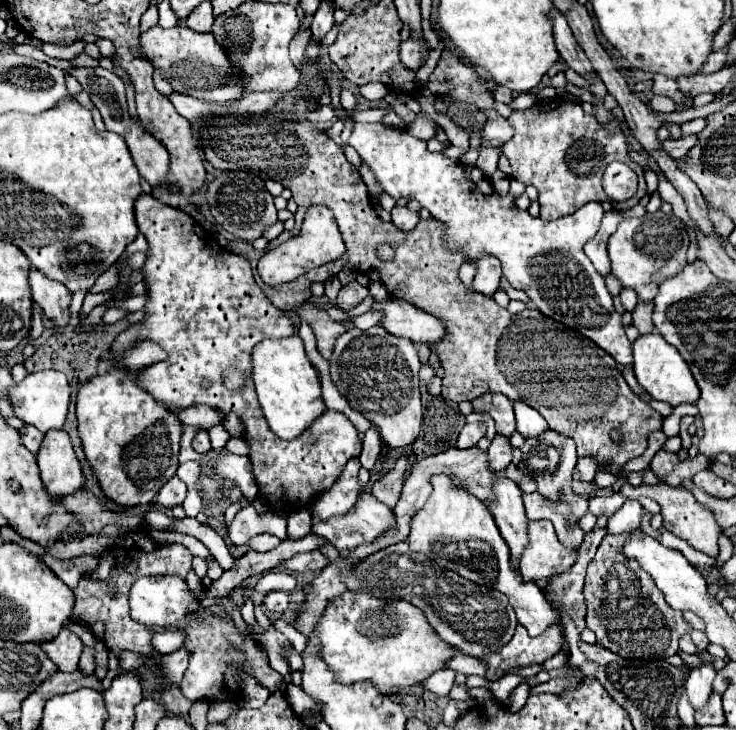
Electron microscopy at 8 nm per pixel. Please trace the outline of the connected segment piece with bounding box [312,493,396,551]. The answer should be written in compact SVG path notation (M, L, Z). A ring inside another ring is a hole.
M360 493L354 507L344 515L332 515L326 521L322 521L318 517L312 517L312 533L316 533L318 537L324 537L330 543L334 543L334 547L338 551L346 551L346 549L354 549L356 545L370 543L376 537L380 537L382 533L386 533L388 529L392 529L392 525L396 525L394 517L392 517L392 511L370 493Z

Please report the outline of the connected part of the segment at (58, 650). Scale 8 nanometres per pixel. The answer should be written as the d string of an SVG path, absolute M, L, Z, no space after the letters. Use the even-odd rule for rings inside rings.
M66 627L58 633L56 639L42 643L44 653L48 653L50 661L60 669L60 671L76 671L78 669L78 659L82 653L82 641L68 631Z

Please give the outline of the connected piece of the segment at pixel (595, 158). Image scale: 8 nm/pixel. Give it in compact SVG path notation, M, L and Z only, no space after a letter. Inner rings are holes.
M562 99L556 105L536 103L526 111L514 111L508 121L514 127L514 137L504 145L504 155L516 171L516 179L538 189L540 217L544 221L572 215L588 201L608 201L602 189L606 165L610 161L632 165L624 135L618 129L600 129L581 104Z

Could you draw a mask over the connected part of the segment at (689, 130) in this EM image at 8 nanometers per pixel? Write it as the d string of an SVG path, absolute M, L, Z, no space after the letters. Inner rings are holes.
M703 118L694 119L692 121L683 123L682 127L682 135L683 137L690 134L698 134L700 133L704 127L706 126L706 122Z

